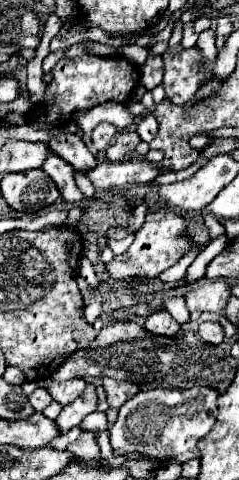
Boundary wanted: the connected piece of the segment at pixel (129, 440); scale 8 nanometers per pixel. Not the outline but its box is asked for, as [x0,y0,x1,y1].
[110,386,218,464]

